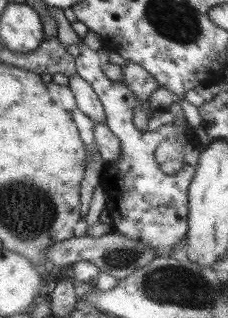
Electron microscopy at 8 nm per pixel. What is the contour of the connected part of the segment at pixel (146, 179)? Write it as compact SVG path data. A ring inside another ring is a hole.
M81 40L76 43L76 47L79 47L80 54L75 58L75 74L87 81L95 92L104 111L104 122L108 129L117 137L120 146L117 160L109 166L104 165L103 173L97 183L106 193L105 209L111 219L112 231L128 237L128 240L135 240L140 242L140 244L144 244L144 246L148 246L148 248L152 248L158 258L168 258L172 255L170 250L185 237L187 230L187 189L196 171L198 156L204 145L200 144L193 130L184 125L177 126L176 124L168 123L158 126L154 133L138 131L131 120L133 118L132 110L136 108L136 97L129 91L128 86L125 86L120 81L116 82L108 79L102 73L101 64L103 59L100 58L98 51L88 49ZM169 137L175 137L183 145L185 155L185 169L181 173L174 175L162 173L153 156L156 146L163 139L168 139Z

